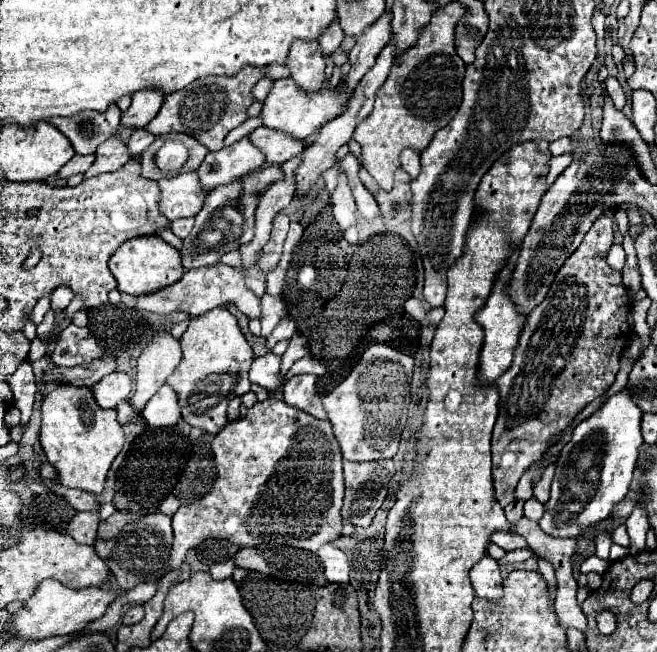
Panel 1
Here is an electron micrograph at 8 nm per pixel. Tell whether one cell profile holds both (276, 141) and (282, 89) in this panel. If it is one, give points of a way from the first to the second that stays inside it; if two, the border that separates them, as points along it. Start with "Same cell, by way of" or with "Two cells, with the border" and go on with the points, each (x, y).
Two cells, with the border (261, 126), (264, 126), (265, 128), (270, 128), (271, 130), (278, 130), (279, 132), (290, 134), (291, 136), (294, 136), (298, 139), (304, 139)

